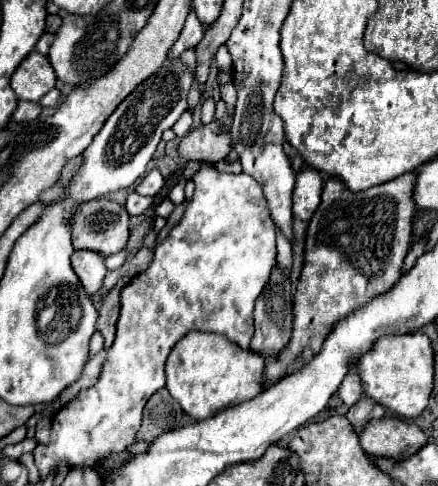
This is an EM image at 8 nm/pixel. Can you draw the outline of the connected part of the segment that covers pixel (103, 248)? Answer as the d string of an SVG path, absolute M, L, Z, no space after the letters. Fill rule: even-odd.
M116 202L102 208L76 208L70 218L72 246L94 250L102 256L116 254L128 240L128 214Z

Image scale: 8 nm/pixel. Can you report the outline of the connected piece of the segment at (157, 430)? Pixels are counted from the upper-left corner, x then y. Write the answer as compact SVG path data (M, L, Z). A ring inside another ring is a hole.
M166 388L158 390L146 402L144 416L142 416L142 426L138 430L136 440L138 442L152 442L158 436L162 436L162 432L176 430L180 426L180 422L182 422L182 416L184 416L184 410L166 392Z

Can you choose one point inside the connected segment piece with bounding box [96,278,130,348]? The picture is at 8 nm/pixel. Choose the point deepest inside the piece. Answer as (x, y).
(106, 323)

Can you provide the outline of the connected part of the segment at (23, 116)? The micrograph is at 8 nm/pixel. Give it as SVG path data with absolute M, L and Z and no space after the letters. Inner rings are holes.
M18 102L18 108L16 108L12 120L14 122L20 122L20 124L22 122L32 122L32 120L36 120L40 116L40 112L42 112L40 104L34 104L34 102Z

